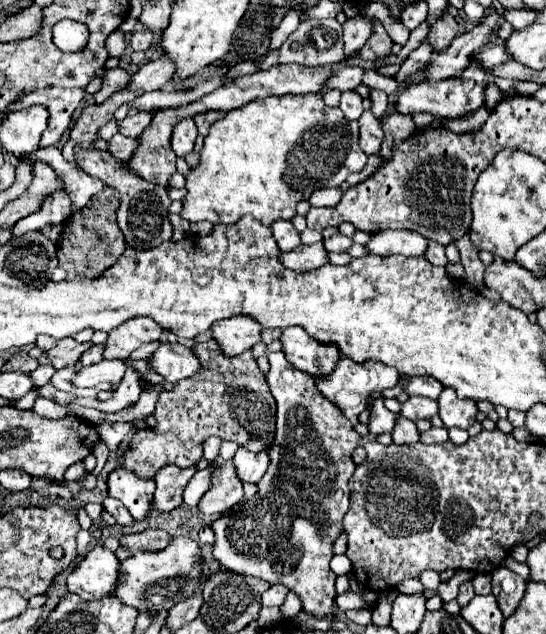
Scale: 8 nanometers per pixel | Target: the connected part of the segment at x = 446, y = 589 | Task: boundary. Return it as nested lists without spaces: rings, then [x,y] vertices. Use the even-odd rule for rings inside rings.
[[[455,572],[455,576],[443,584],[439,584],[439,596],[443,598],[443,602],[449,602],[453,598],[457,598],[459,594],[459,586],[463,584],[463,580],[473,580],[475,572]]]

